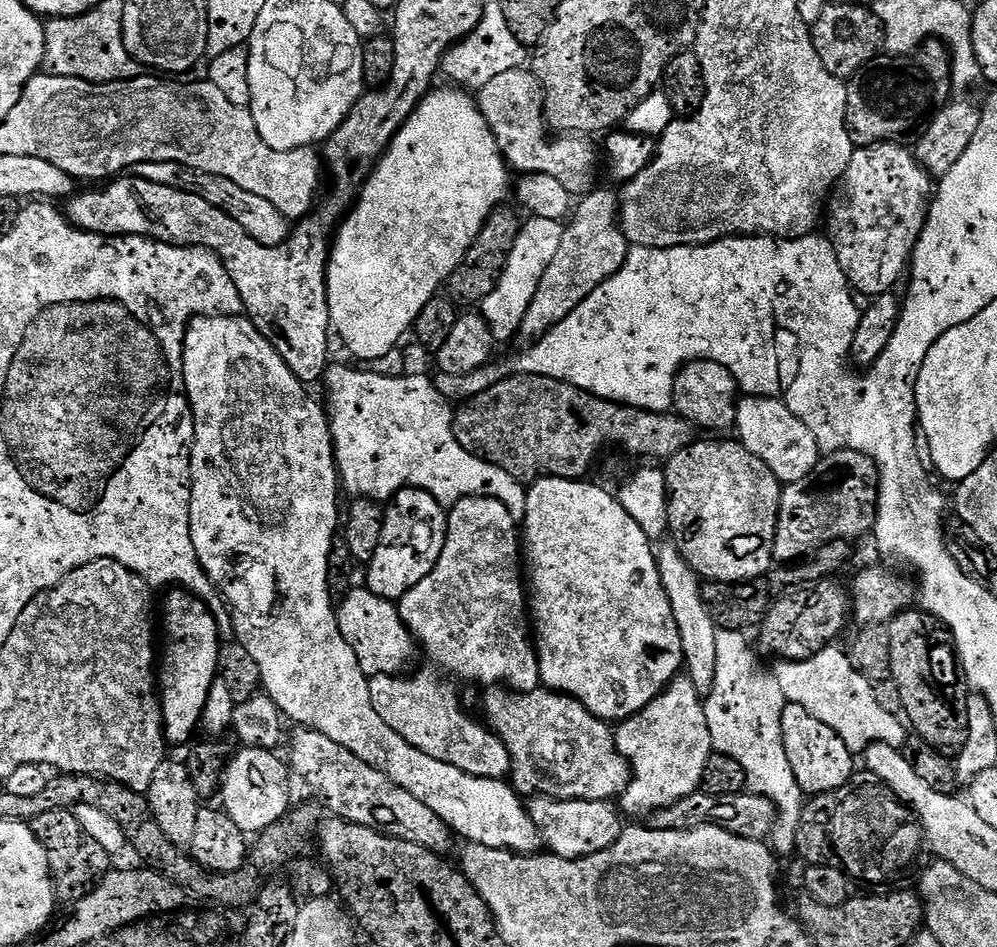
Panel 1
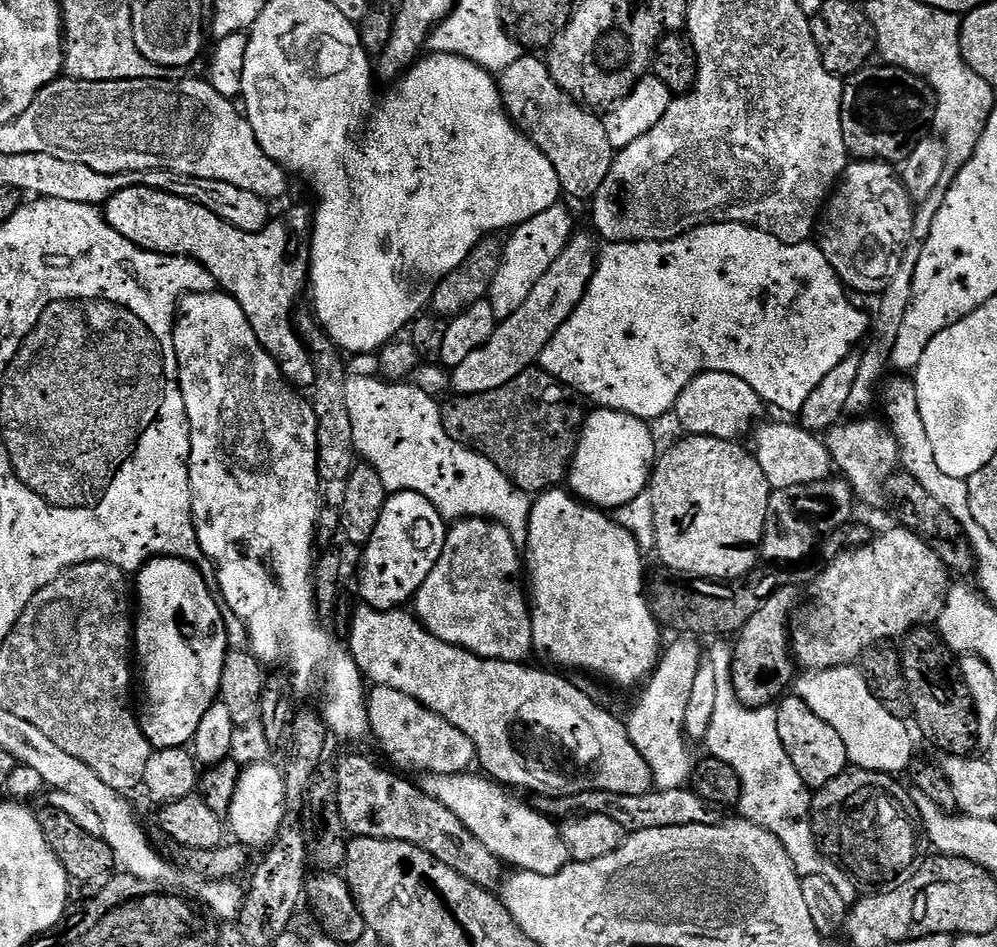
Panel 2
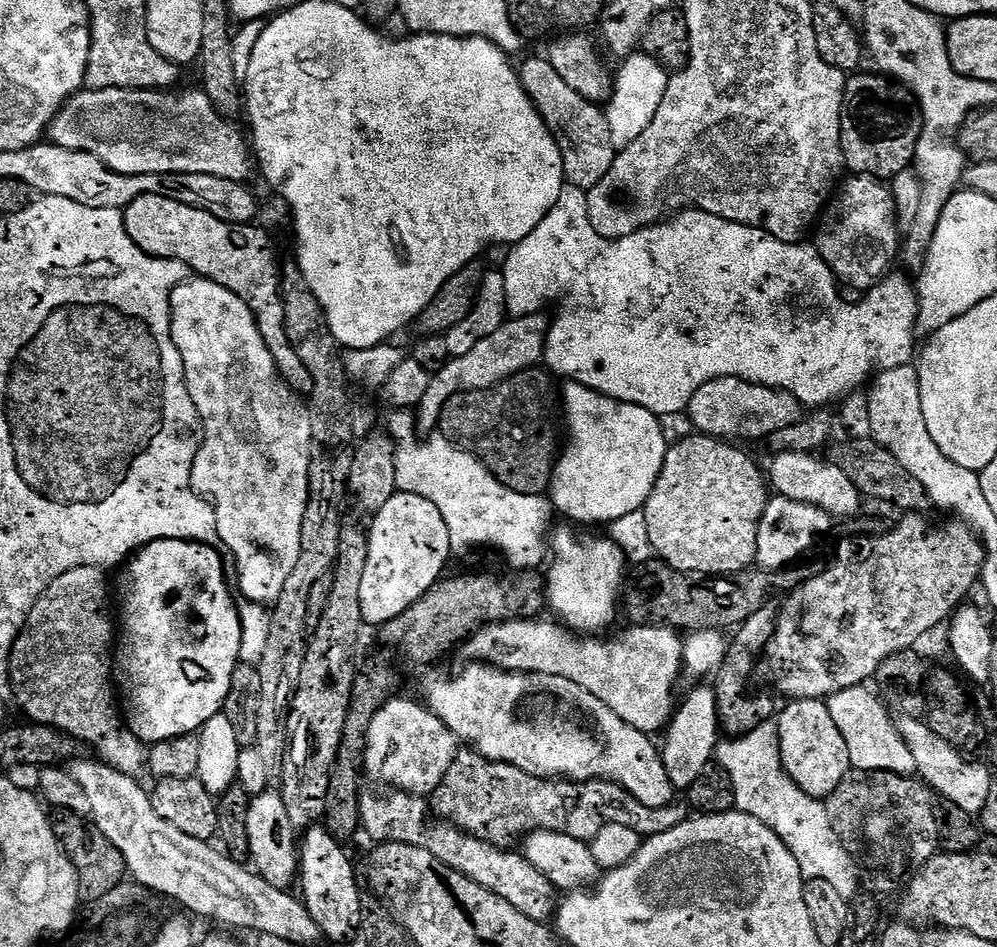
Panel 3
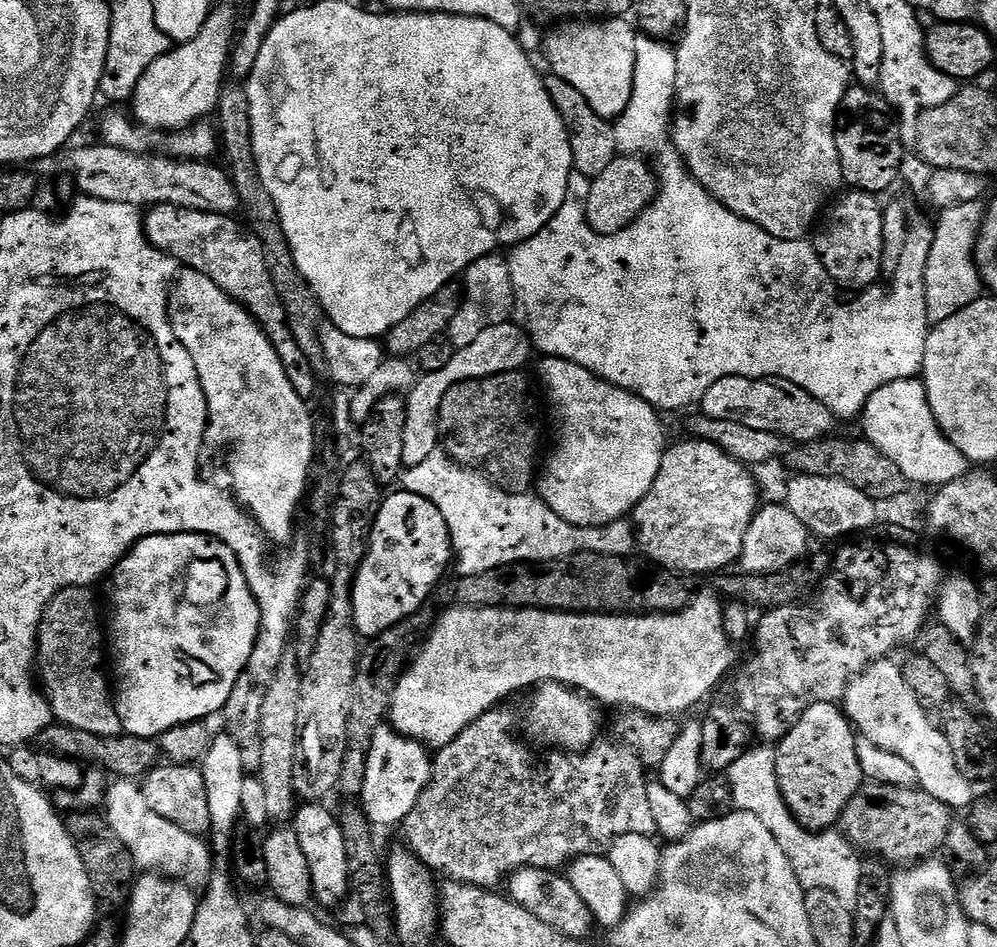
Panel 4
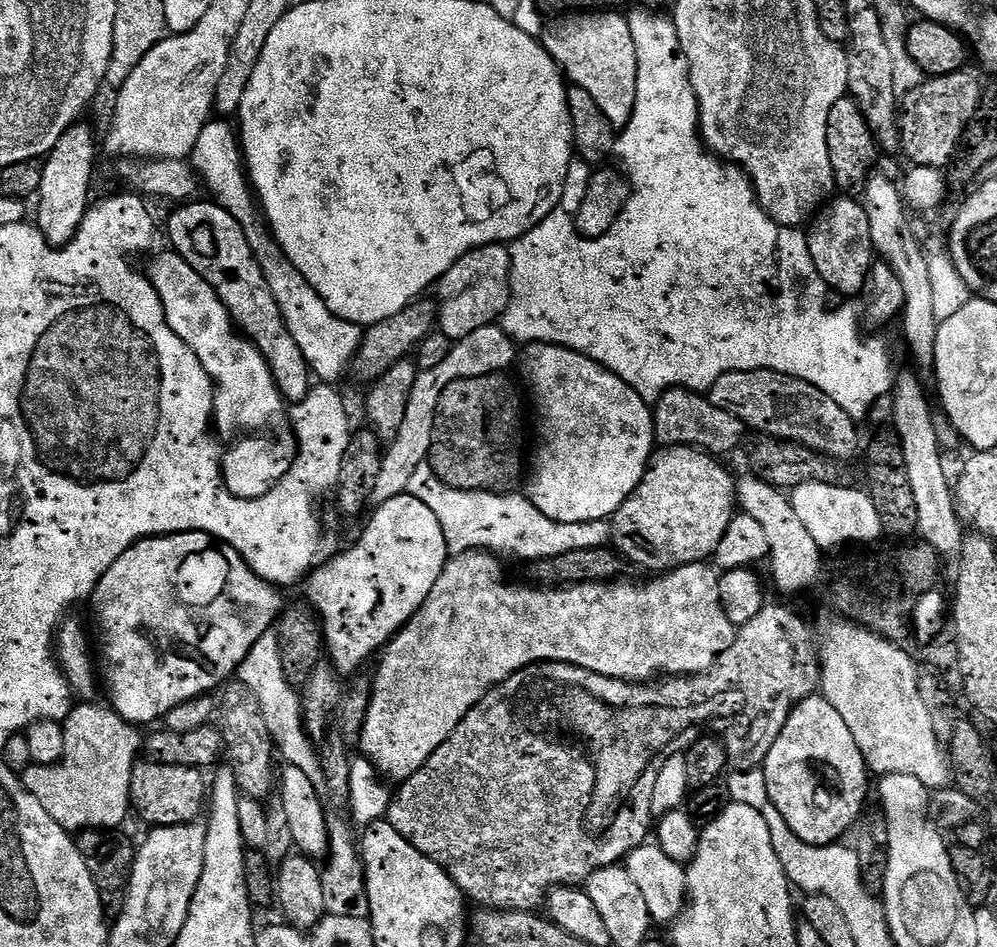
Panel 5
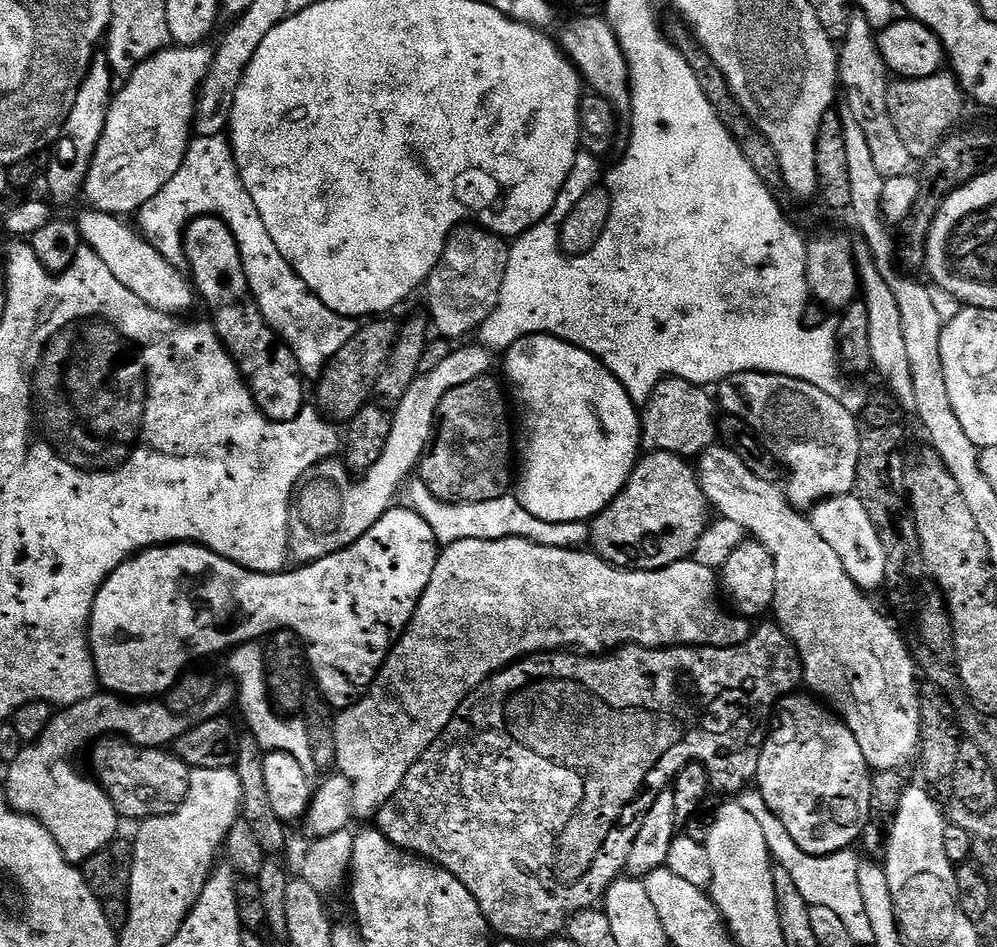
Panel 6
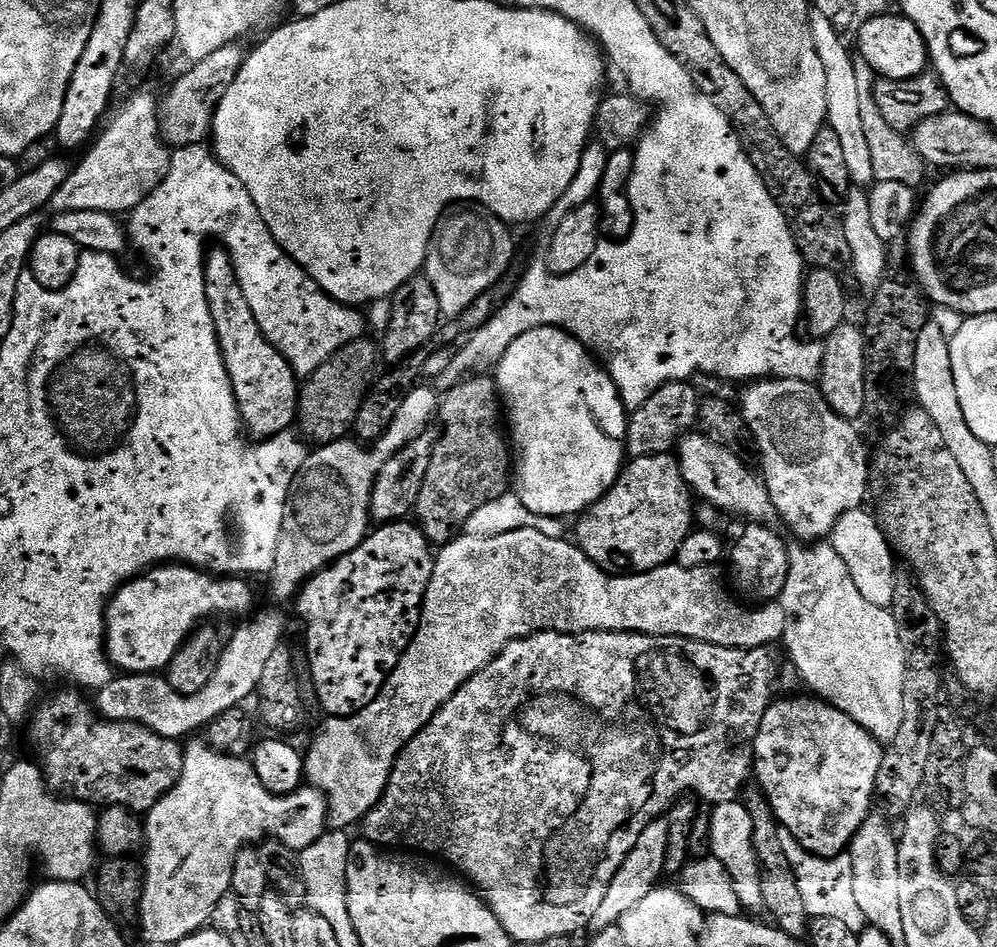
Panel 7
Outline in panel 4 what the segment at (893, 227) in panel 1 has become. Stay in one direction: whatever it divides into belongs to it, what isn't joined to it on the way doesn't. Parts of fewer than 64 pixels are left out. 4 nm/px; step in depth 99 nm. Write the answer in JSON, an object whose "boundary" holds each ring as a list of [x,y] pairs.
{"boundary":[[[845,191],[823,213],[818,231],[815,233],[815,236],[817,235],[816,240],[814,239],[816,253],[822,266],[830,274],[833,285],[841,289],[842,287],[853,288],[851,291],[856,294],[863,292],[865,288],[873,287],[879,281],[876,279],[881,279],[882,276],[884,210],[881,201],[876,200],[879,199],[871,192]]]}

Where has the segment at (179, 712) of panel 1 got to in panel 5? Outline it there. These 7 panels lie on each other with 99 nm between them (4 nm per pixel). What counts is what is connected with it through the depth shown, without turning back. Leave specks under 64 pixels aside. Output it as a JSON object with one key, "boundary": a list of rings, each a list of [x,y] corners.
{"boundary":[[[179,532],[173,536],[154,536],[146,540],[140,540],[129,552],[122,554],[106,574],[98,582],[95,592],[90,597],[90,604],[96,607],[96,624],[100,627],[100,648],[98,644],[98,672],[102,677],[102,688],[108,691],[107,703],[128,724],[145,726],[155,720],[163,721],[168,713],[184,704],[196,700],[200,696],[207,696],[213,690],[212,676],[216,680],[224,680],[227,676],[235,677],[240,671],[240,663],[250,654],[254,642],[262,638],[277,623],[281,615],[281,593],[273,585],[268,584],[262,578],[252,572],[250,566],[230,545],[221,540],[216,540],[202,532]]]}

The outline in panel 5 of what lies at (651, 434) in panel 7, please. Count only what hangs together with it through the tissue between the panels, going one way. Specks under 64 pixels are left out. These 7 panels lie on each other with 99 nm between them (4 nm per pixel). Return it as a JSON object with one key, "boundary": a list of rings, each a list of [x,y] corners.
{"boundary":[[[669,388],[655,401],[652,425],[656,431],[656,444],[665,448],[698,448],[707,452],[709,456],[724,458],[727,452],[732,452],[740,443],[745,443],[746,426],[741,420],[734,418],[723,406],[712,403],[707,395],[690,392],[687,388]]]}

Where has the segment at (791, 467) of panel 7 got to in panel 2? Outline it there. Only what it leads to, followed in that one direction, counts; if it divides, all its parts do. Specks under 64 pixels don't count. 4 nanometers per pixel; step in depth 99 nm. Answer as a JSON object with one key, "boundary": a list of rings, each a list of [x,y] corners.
{"boundary":[[[703,372],[698,374],[682,390],[674,409],[674,417],[693,436],[713,436],[723,440],[739,441],[757,427],[759,418],[766,411],[764,399],[748,383],[734,374]]]}

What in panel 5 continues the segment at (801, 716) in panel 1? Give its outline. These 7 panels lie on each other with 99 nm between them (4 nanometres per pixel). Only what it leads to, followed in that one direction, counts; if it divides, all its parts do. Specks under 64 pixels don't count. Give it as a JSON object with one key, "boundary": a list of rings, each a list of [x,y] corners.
{"boundary":[[[823,694],[807,696],[792,709],[786,726],[782,726],[782,734],[766,754],[762,771],[770,802],[778,814],[786,818],[786,826],[790,826],[792,835],[802,842],[826,848],[829,844],[843,841],[843,836],[855,826],[856,819],[864,812],[864,803],[868,800],[870,769],[864,763],[858,742],[854,742],[854,734],[850,734],[846,722],[842,722],[842,714],[830,706]]]}

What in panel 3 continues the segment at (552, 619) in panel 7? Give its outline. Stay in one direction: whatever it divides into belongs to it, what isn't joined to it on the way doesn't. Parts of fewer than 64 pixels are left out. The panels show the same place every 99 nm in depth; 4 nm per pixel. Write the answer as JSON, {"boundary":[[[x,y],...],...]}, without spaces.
{"boundary":[[[521,618],[488,624],[468,637],[463,645],[472,662],[487,662],[505,672],[554,674],[578,682],[594,698],[606,702],[622,722],[634,730],[656,734],[673,717],[672,691],[684,668],[684,640],[679,631],[659,626],[628,626],[613,640],[577,634],[551,619]]]}

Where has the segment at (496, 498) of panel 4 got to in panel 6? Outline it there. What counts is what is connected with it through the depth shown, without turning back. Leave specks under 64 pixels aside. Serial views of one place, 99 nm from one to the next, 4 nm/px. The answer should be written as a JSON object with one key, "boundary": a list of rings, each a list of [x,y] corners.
{"boundary":[[[416,482],[409,494],[407,503],[434,530],[437,541],[447,546],[454,542],[462,542],[470,538],[479,540],[501,540],[507,536],[521,536],[546,546],[559,548],[580,548],[590,540],[590,528],[587,523],[578,524],[551,524],[542,522],[542,518],[534,518],[530,510],[521,506],[515,495],[507,494],[497,500],[478,501],[476,503],[448,503],[440,501],[421,482]]]}

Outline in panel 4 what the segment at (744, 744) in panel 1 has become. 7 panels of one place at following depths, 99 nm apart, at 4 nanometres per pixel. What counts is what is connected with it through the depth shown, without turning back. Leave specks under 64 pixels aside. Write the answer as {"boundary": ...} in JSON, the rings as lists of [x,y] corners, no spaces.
{"boundary":[[[749,747],[728,767],[726,779],[732,788],[732,802],[739,811],[754,814],[774,838],[778,838],[778,846],[784,848],[786,858],[794,866],[794,874],[804,889],[821,888],[830,890],[842,906],[853,908],[858,898],[858,878],[862,874],[861,853],[852,847],[847,836],[836,830],[814,832],[804,828],[794,818],[794,814],[786,806],[780,793],[776,774],[776,753],[771,747]]]}

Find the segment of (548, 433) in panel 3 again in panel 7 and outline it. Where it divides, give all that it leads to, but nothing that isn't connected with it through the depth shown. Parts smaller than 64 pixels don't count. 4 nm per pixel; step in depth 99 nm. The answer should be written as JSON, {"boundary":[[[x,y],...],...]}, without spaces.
{"boundary":[[[484,376],[464,380],[442,396],[438,412],[441,417],[444,415],[444,430],[432,448],[429,469],[414,509],[420,531],[434,546],[448,544],[479,506],[496,501],[509,491],[512,454],[498,406],[496,381]]]}

